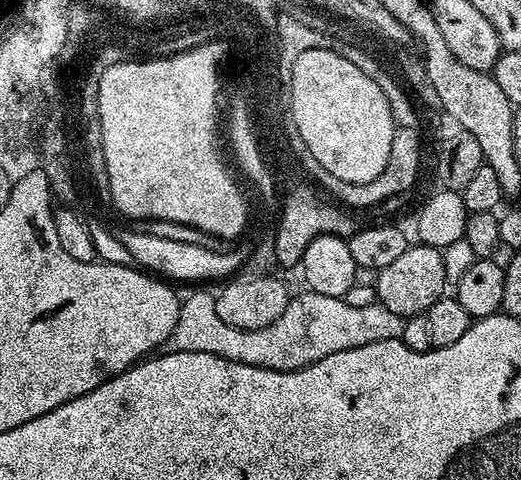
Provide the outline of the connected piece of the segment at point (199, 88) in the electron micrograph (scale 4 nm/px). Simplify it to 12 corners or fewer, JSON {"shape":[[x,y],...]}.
{"shape":[[221,53],[105,76],[107,197],[232,242],[209,141]]}

